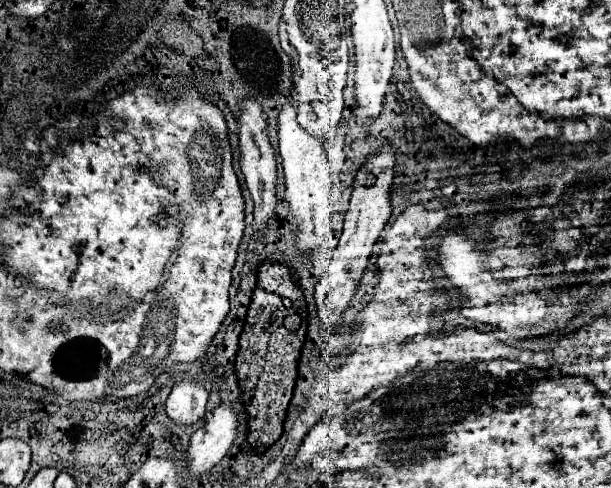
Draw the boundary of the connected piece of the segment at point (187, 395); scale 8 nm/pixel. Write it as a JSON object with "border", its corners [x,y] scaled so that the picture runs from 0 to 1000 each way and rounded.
{"border":[[[288,783],[272,824],[272,852],[295,873],[314,873],[337,852],[340,799],[327,787]]]}

